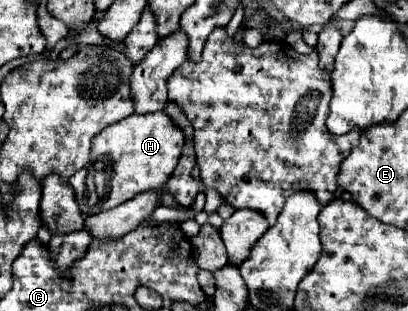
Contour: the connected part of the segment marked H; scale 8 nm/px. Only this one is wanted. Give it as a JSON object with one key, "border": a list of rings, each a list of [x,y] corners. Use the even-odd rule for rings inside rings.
{"border":[[[164,112],[132,114],[126,120],[106,126],[92,140],[90,164],[80,168],[70,184],[84,214],[98,214],[134,198],[138,192],[160,188],[172,176],[184,146],[184,134]]]}

